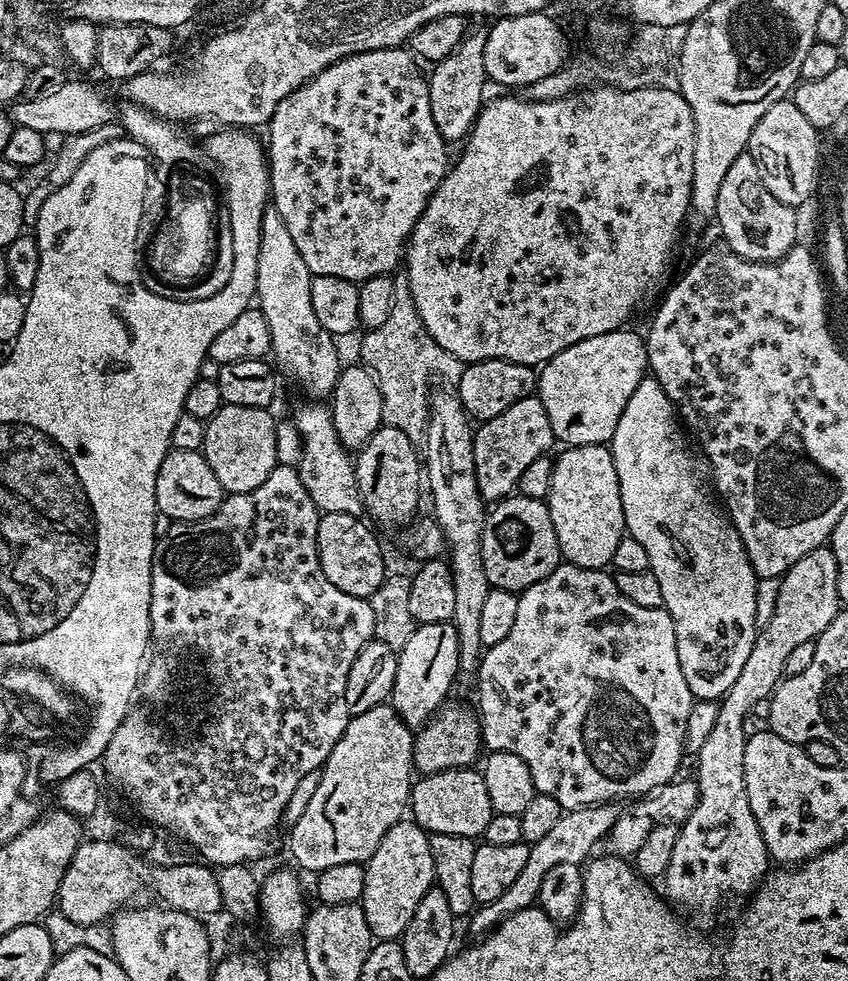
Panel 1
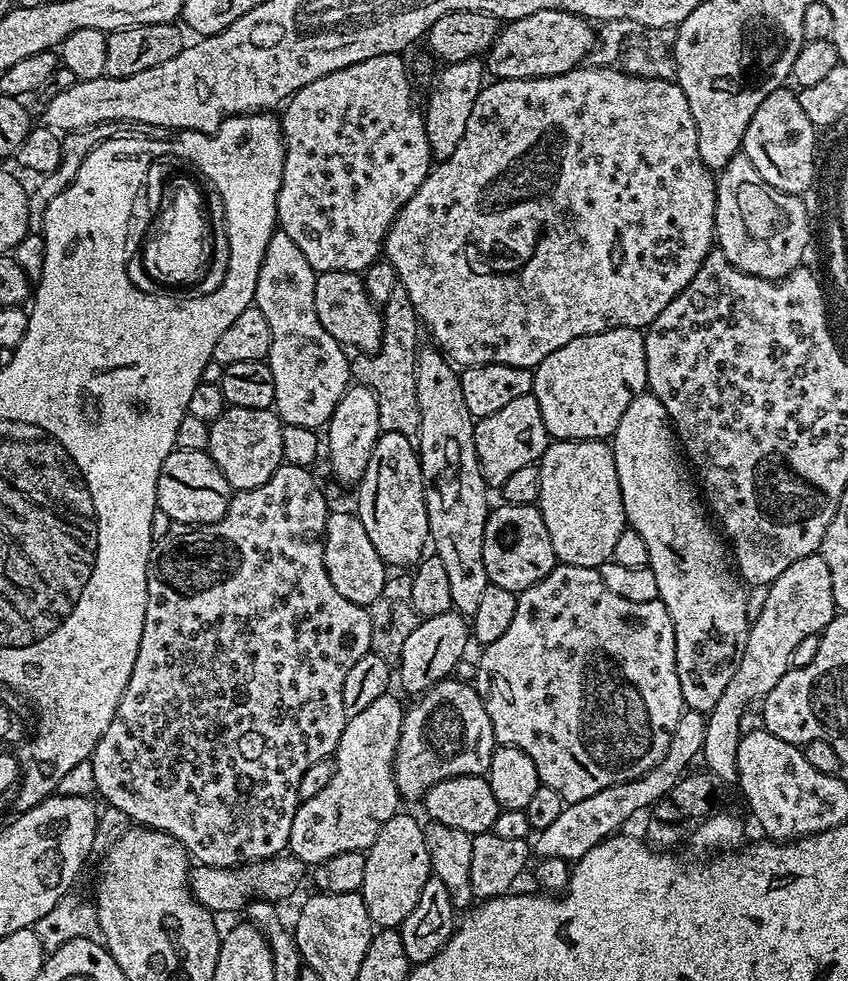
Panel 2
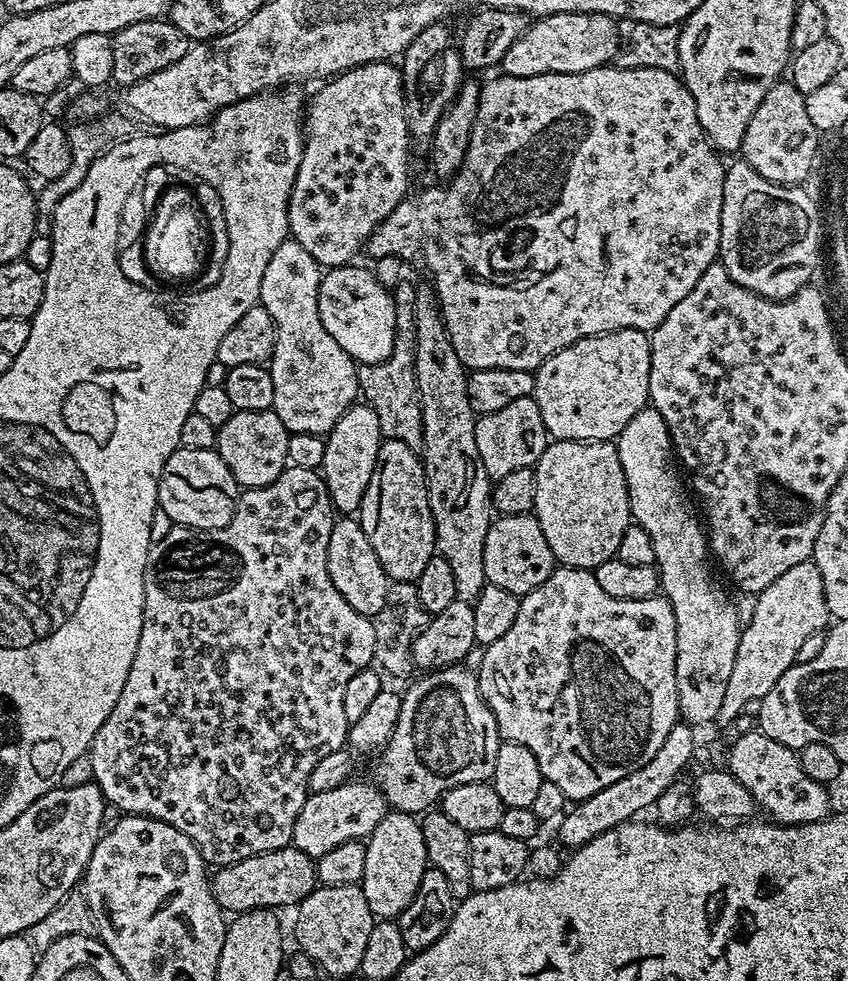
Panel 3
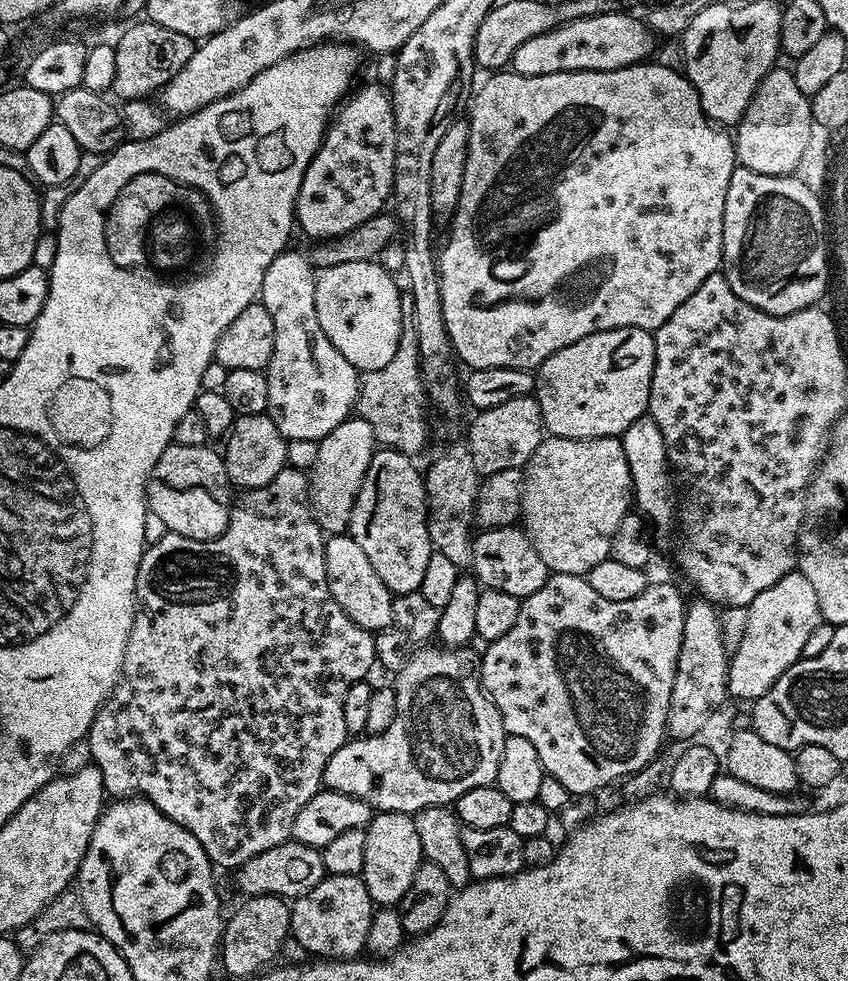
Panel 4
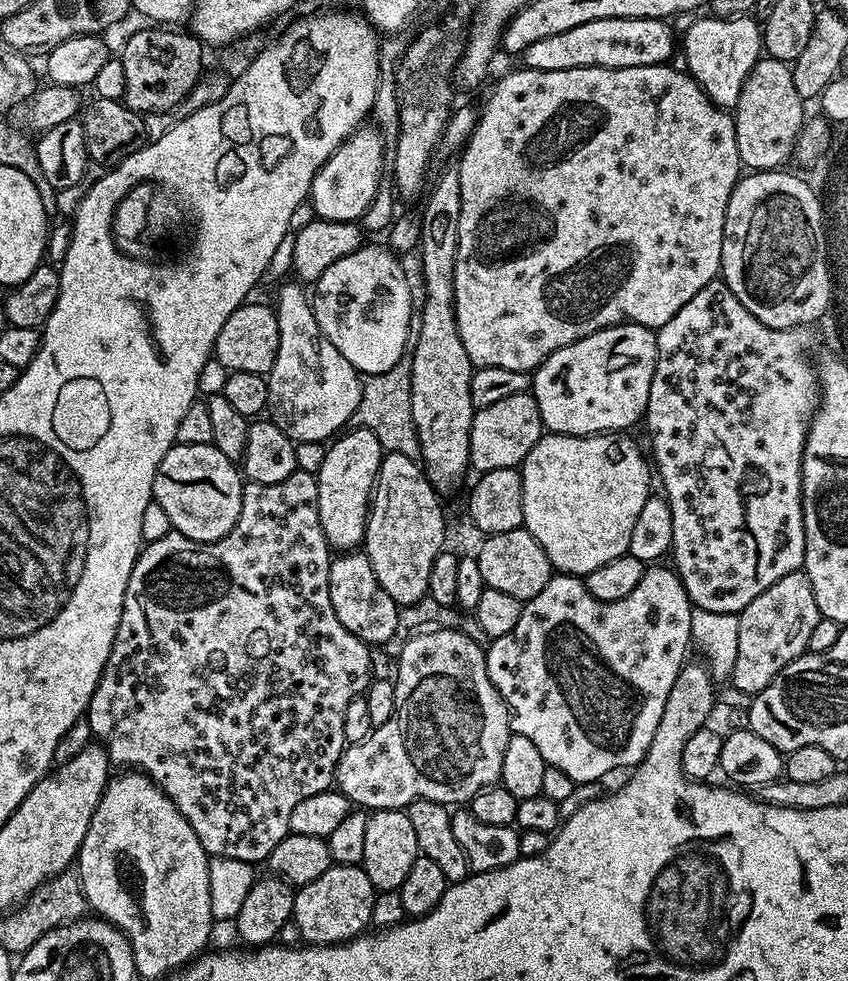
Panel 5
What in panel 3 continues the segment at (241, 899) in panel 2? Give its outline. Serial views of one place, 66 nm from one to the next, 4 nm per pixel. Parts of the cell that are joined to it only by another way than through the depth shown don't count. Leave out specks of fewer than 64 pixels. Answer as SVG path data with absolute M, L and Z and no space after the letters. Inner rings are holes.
M279 848L242 858L237 864L217 867L210 883L214 898L228 914L249 912L255 908L291 909L318 887L316 861L297 848Z

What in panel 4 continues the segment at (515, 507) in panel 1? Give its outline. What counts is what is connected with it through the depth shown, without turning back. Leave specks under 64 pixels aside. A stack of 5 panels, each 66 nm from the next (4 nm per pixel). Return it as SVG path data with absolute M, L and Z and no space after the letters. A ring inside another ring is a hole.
M520 526L483 529L472 543L470 568L484 588L502 590L521 598L534 594L534 590L542 587L550 575L548 564L536 549L532 537Z

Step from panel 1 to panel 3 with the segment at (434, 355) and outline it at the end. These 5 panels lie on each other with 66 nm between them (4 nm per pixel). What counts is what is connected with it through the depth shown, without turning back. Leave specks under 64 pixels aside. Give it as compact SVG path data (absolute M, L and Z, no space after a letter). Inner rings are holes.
M411 279L401 280L394 289L395 299L398 301L398 315L396 318L396 337L390 358L377 364L362 364L357 367L359 395L378 414L378 426L381 437L398 442L406 442L406 446L417 450L424 447L424 427L420 413L420 395L416 385L416 289Z

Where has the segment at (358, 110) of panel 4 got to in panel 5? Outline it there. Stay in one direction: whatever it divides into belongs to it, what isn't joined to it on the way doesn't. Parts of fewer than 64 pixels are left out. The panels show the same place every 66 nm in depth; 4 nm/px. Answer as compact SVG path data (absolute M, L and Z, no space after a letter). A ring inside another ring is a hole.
M361 126L351 132L347 140L330 154L330 158L314 174L312 189L308 192L308 200L317 217L330 222L356 222L364 217L366 210L374 202L378 190L382 187L386 176L386 137L380 133L379 127Z

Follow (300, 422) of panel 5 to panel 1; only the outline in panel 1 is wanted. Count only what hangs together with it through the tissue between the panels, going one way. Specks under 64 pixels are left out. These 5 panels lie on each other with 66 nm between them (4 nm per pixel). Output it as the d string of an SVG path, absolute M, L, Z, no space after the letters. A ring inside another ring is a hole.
M269 206L262 218L262 246L258 246L256 300L270 326L270 356L277 373L283 379L285 376L290 383L297 384L308 395L305 397L328 398L340 377L342 361L336 349L337 341L332 333L325 330L322 322L318 322L318 314L314 314L314 306L310 302L312 277L306 262L302 262L302 254L298 254L298 246L294 246L290 233L286 231L282 214Z

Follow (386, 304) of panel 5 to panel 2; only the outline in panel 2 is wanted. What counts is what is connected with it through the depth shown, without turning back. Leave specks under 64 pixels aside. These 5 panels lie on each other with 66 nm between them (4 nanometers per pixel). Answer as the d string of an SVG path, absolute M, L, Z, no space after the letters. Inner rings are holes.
M321 272L316 277L314 286L314 306L318 310L318 318L326 330L337 342L347 346L349 349L357 348L355 351L360 354L377 352L380 349L380 339L384 333L384 322L381 309L370 298L363 279L354 272Z

